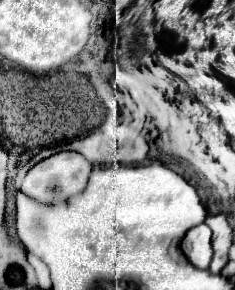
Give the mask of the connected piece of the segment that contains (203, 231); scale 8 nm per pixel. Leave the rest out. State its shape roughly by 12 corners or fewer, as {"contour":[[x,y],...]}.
{"contour":[[194,226],[180,248],[200,270],[214,256],[212,230]]}

